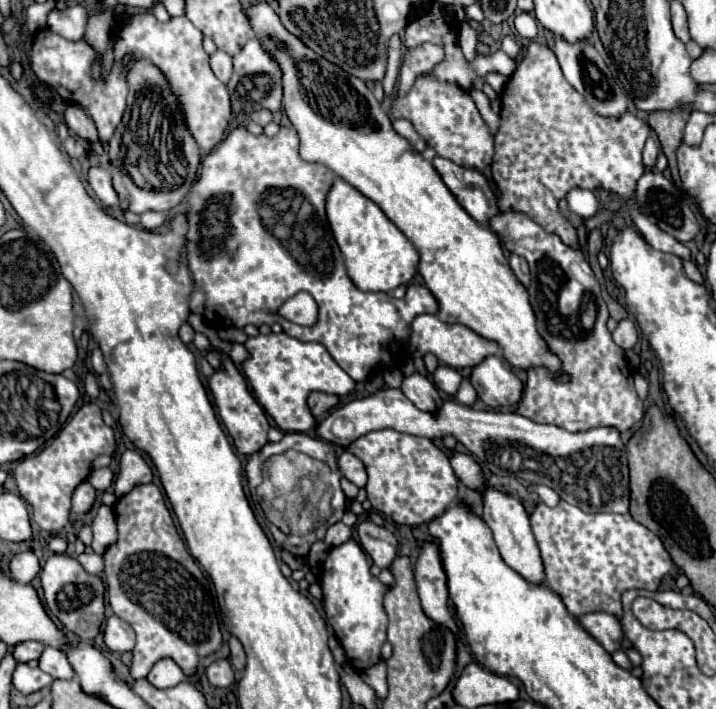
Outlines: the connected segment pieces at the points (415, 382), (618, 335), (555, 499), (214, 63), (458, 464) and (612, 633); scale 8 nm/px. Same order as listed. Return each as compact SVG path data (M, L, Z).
M413 373L409 377L403 377L401 391L405 393L405 397L409 401L413 401L423 411L435 411L441 405L441 397L439 397L437 389L429 383L429 379L425 375Z
M631 319L619 321L617 329L613 331L613 341L615 341L621 349L633 349L633 345L637 343L637 329L635 329L635 325L633 325Z
M544 485L530 486L530 492L535 492L539 496L540 500L545 503L547 506L557 505L561 500L559 495L550 487Z
M215 51L211 57L209 57L209 63L211 63L211 69L215 73L215 77L223 83L229 81L231 77L231 57L225 53L225 51Z
M455 453L451 457L451 465L455 469L455 475L471 489L479 489L483 485L483 475L481 475L481 467L469 457L469 455L461 455Z
M587 613L587 615L577 617L577 621L593 639L597 639L603 645L607 653L621 649L623 631L621 631L621 623L617 621L617 617L609 613Z

